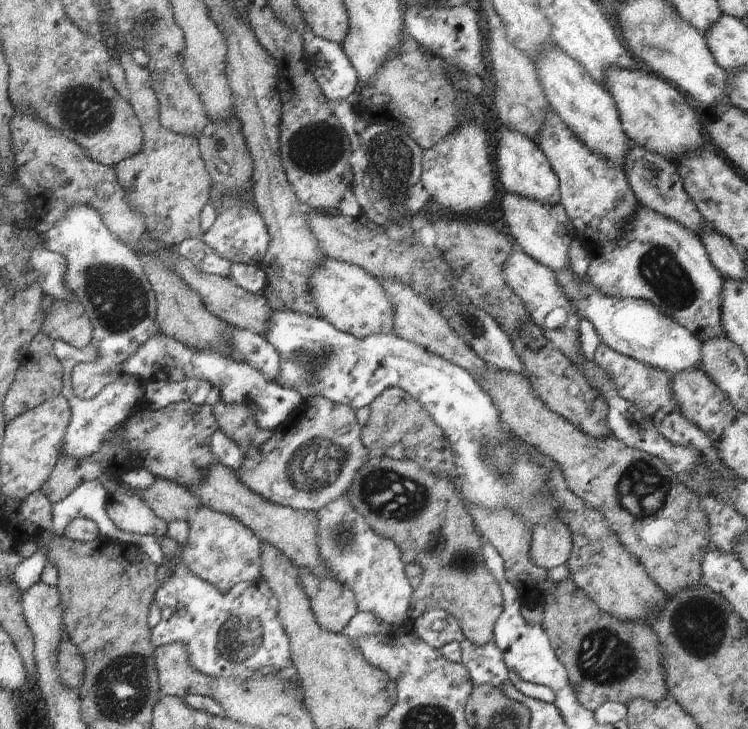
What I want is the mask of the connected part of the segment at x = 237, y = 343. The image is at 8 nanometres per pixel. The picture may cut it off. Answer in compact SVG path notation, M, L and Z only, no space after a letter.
M232 328L231 345L235 360L242 360L252 368L259 370L266 378L275 378L280 370L280 355L276 349L262 336L255 332Z

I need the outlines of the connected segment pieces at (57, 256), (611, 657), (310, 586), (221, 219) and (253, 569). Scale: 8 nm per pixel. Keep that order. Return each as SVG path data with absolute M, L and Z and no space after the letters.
M35 232L35 248L29 256L32 268L44 276L43 294L56 300L68 301L75 294L64 286L63 276L67 272L67 260L60 253L53 253L42 245L41 235Z
M571 578L555 583L544 602L540 625L567 670L577 701L586 710L594 712L608 701L627 705L638 697L657 701L670 695L658 637L647 622L623 621L600 610Z
M306 567L297 568L316 622L324 630L340 633L358 612L354 592L334 578L319 577Z
M236 195L224 199L216 209L217 219L200 238L222 258L232 263L248 263L266 271L264 257L269 247L270 235L265 222L258 210L252 209L247 203L240 203Z
M202 506L202 509L191 511L187 522L189 539L181 547L181 559L198 578L216 586L223 593L239 582L262 578L262 542L239 520Z

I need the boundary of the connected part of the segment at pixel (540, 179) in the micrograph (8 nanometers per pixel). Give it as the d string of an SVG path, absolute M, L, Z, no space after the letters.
M506 125L498 128L498 144L492 148L496 176L499 186L511 194L534 198L541 203L558 203L560 200L559 180L550 161L540 147L519 132L510 130Z

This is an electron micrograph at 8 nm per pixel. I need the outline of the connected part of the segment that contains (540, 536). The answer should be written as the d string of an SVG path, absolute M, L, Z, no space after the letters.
M562 521L535 524L531 534L529 555L539 567L550 570L565 564L571 555L573 540Z

